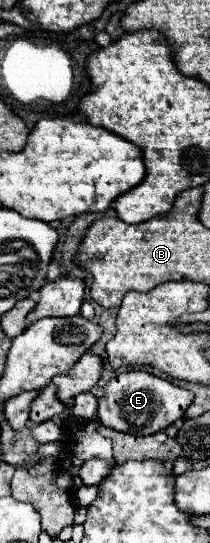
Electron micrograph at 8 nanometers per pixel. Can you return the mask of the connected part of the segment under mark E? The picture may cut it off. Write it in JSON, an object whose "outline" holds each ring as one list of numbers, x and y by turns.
{"outline":[[126,372,112,378,106,386,104,396,98,400,98,418,106,428,150,436,156,434,176,420,180,420,186,408,192,404,194,394,186,388,180,388,168,380,162,380,148,372]]}

